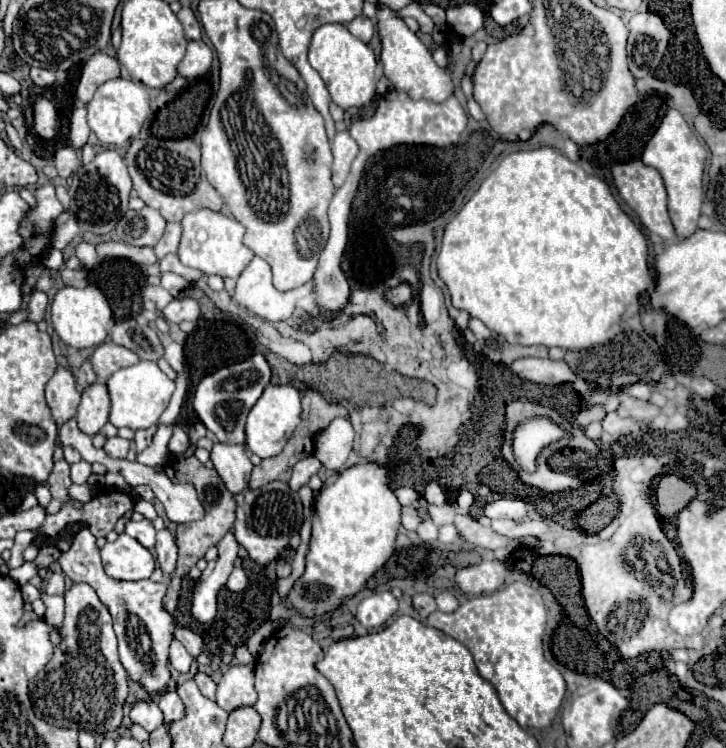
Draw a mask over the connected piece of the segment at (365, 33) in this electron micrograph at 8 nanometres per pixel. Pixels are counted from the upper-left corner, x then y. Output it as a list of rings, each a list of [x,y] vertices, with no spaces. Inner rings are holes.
[[[358,16],[358,18],[354,18],[352,22],[348,22],[346,24],[346,28],[356,36],[356,38],[360,38],[362,42],[370,42],[372,40],[372,36],[374,36],[374,22],[370,20],[370,18],[366,18],[366,16]]]

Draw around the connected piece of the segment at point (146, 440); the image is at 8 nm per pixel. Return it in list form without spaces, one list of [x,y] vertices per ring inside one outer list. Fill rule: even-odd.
[[[156,426],[148,428],[148,430],[136,430],[136,438],[134,438],[134,444],[136,444],[136,452],[142,452],[150,442],[152,442],[152,436],[156,434]]]

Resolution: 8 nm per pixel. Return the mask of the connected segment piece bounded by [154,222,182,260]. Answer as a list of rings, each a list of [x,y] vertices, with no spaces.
[[[168,224],[166,226],[166,232],[164,236],[160,238],[160,242],[154,246],[154,252],[158,256],[158,260],[162,260],[166,254],[170,252],[176,252],[178,250],[178,244],[180,244],[180,224]]]

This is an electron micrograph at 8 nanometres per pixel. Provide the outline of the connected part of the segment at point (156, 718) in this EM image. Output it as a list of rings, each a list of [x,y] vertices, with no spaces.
[[[138,702],[132,708],[130,718],[132,718],[134,724],[140,724],[146,732],[152,732],[152,730],[156,730],[158,726],[164,724],[162,712],[160,712],[160,708],[158,708],[156,702]]]

